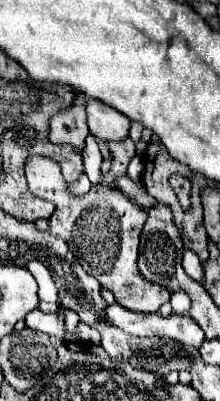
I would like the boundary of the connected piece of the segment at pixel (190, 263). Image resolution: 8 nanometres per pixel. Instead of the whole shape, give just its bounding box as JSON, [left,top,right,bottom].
[182,250,204,282]

